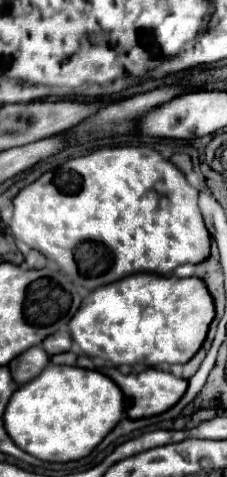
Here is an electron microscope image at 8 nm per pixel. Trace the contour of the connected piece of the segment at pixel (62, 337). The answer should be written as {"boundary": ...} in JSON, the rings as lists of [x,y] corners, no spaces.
{"boundary":[[[56,332],[52,336],[48,336],[48,340],[44,340],[42,348],[54,356],[54,354],[62,354],[62,352],[68,352],[72,346],[72,336],[68,332]]]}

